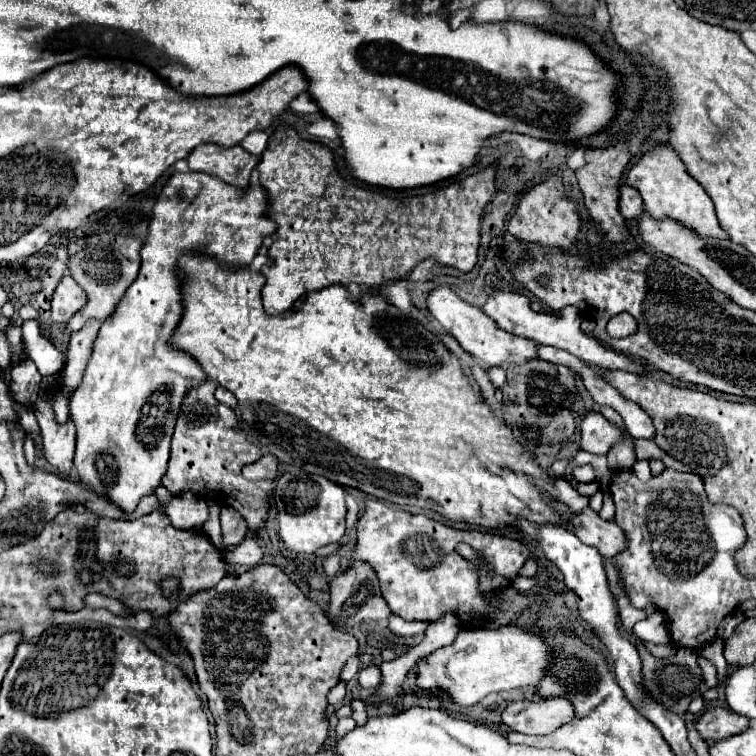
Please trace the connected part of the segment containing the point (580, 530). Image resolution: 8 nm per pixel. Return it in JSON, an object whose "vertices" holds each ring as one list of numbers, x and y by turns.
{"vertices":[[585,508,581,514,573,516,569,526,583,544,597,548,603,558,613,558,627,546,625,532,615,522,601,520,591,508]]}

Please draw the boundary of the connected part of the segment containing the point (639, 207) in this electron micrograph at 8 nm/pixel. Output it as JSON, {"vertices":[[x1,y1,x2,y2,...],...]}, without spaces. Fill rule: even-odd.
{"vertices":[[621,186,621,202,619,202,619,210,627,220,637,220,645,208,643,208,643,198,637,190,633,190,631,186]]}

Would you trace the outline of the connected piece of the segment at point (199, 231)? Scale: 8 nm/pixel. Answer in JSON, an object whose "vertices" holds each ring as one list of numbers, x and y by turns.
{"vertices":[[175,172,157,196,149,234,141,248,139,276,129,286,123,300,115,306,107,322,101,324,83,380,69,400,71,420,77,426,77,474,85,486,111,498,125,512,133,512,143,496,155,494,155,488,161,484,161,478,167,470,171,436,181,402,193,386,199,386,207,380,207,374,197,364,197,360,171,344,173,330,179,326,183,316,179,258,183,254,201,254,215,258,225,270,249,268,259,246,263,244,263,238,273,234,277,228,273,220,265,218,265,210,267,196,261,186,239,190,221,182,219,178,197,172]]}

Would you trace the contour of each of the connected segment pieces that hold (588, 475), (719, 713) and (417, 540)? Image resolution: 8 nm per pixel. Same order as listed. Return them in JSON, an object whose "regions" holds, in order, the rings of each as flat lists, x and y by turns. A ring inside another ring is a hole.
{"regions":[[[575,466,573,472,571,472,571,476,577,482,593,482,595,480,595,474,593,474,591,466]],[[713,708,707,710,705,714,701,714,701,718,695,724,699,736,711,744,711,742,719,742,723,738,741,734,749,728,749,718,735,714,729,708]],[[369,500,365,506,367,510,361,516,355,552,349,560,351,564,357,560,367,562,375,570,387,606,403,620,435,622,443,612,455,608,461,620,473,618,473,622,461,622,465,630,471,630,481,622,481,612,491,610,479,590,479,570,463,560,455,550,459,542,479,550,489,566,489,572,503,574,507,578,515,578,529,558,527,546,519,540,479,530,455,530,421,514,395,510,381,500]]]}

